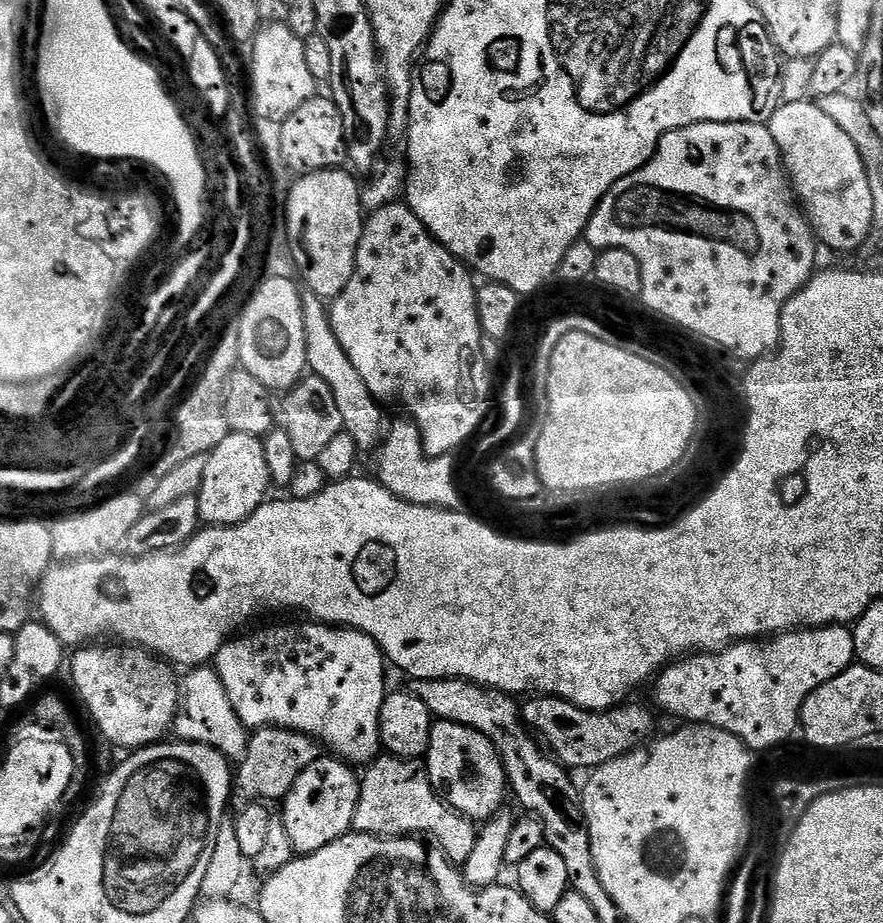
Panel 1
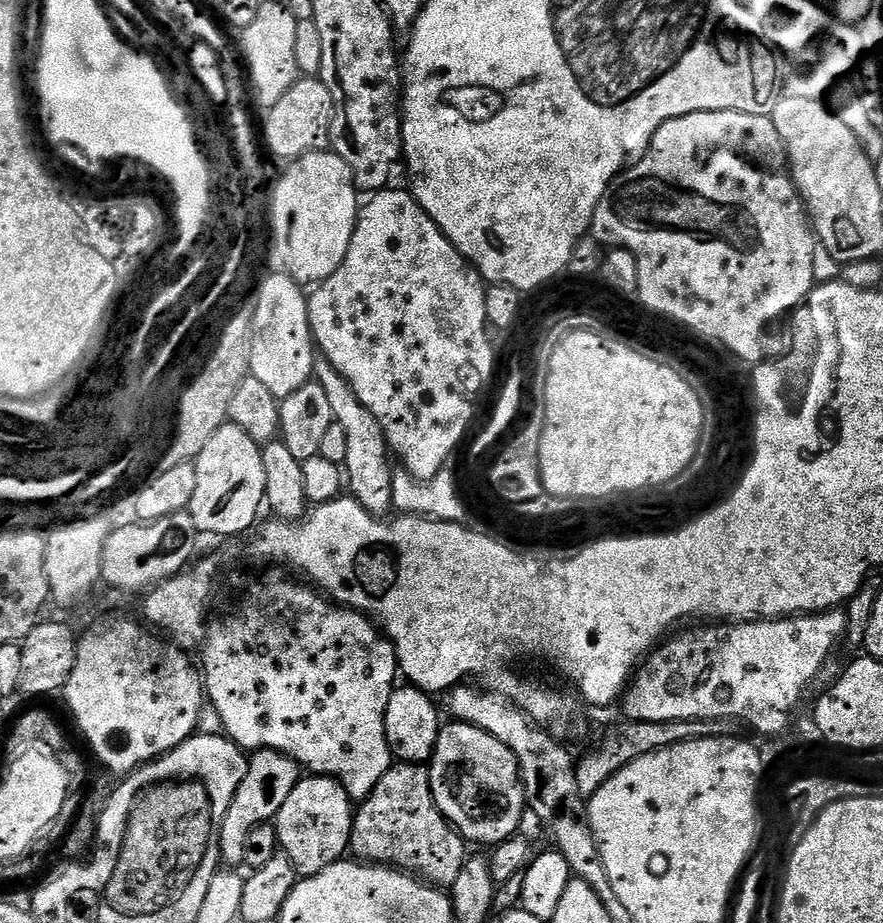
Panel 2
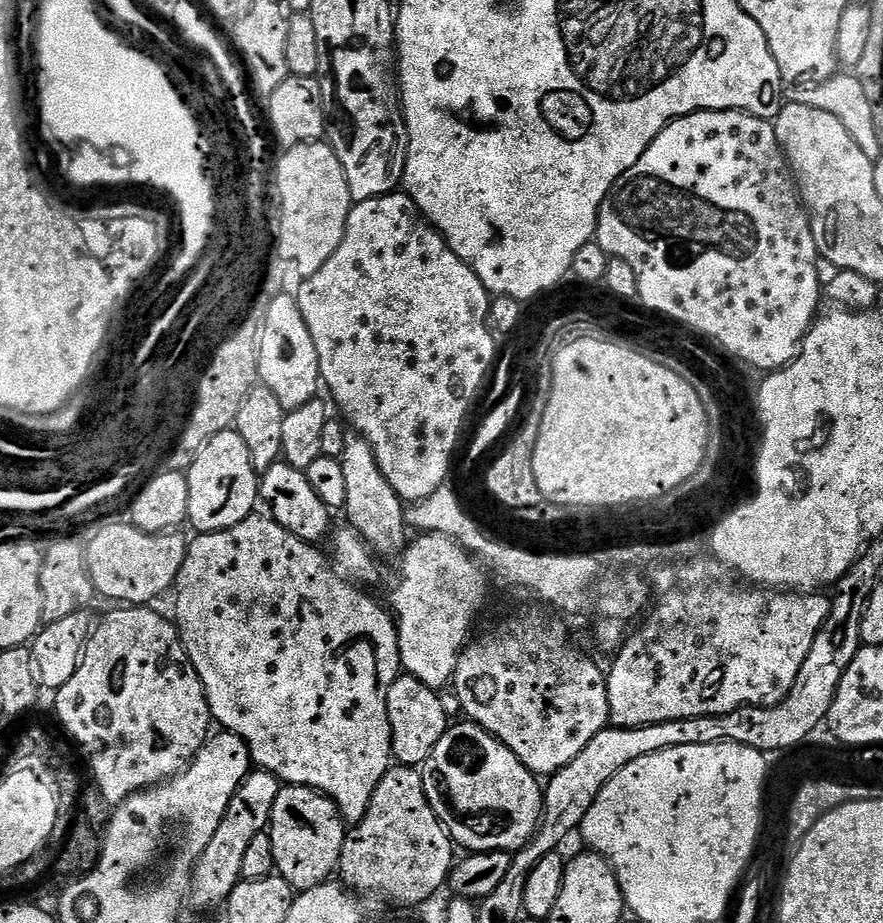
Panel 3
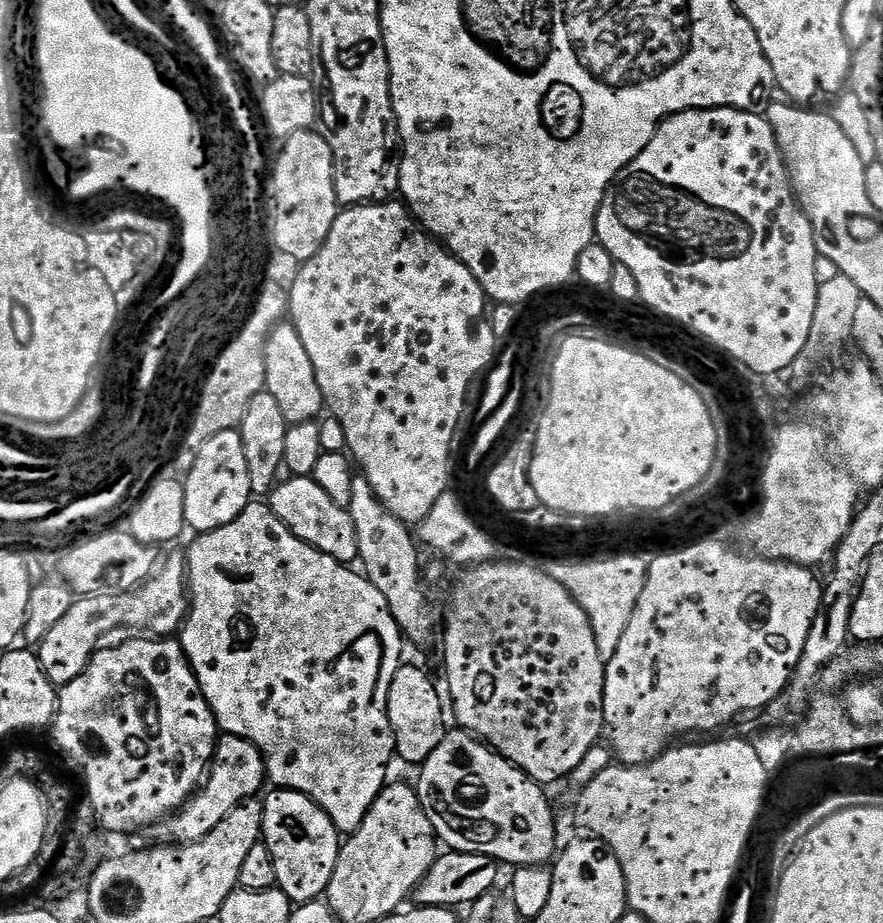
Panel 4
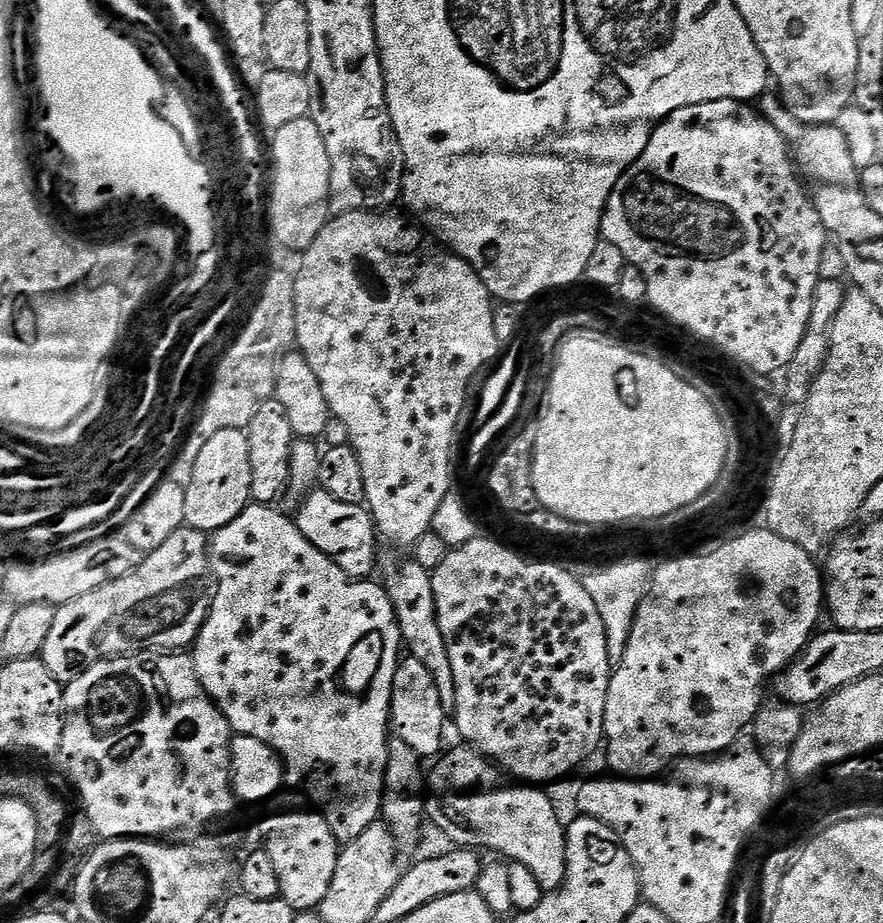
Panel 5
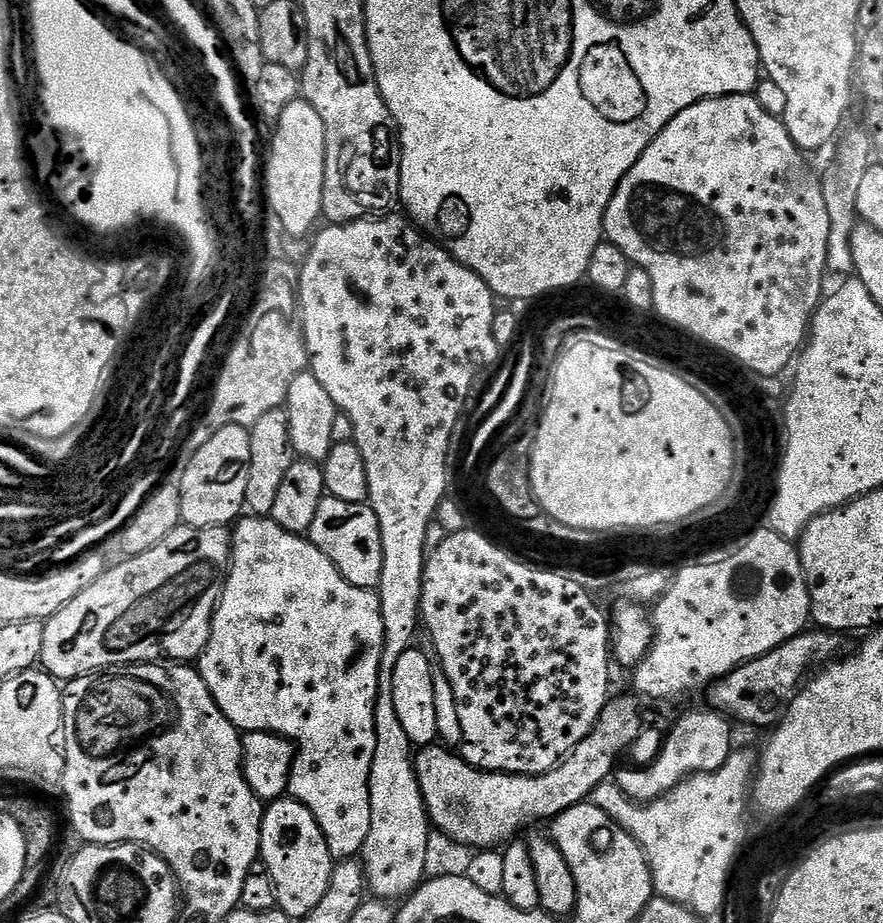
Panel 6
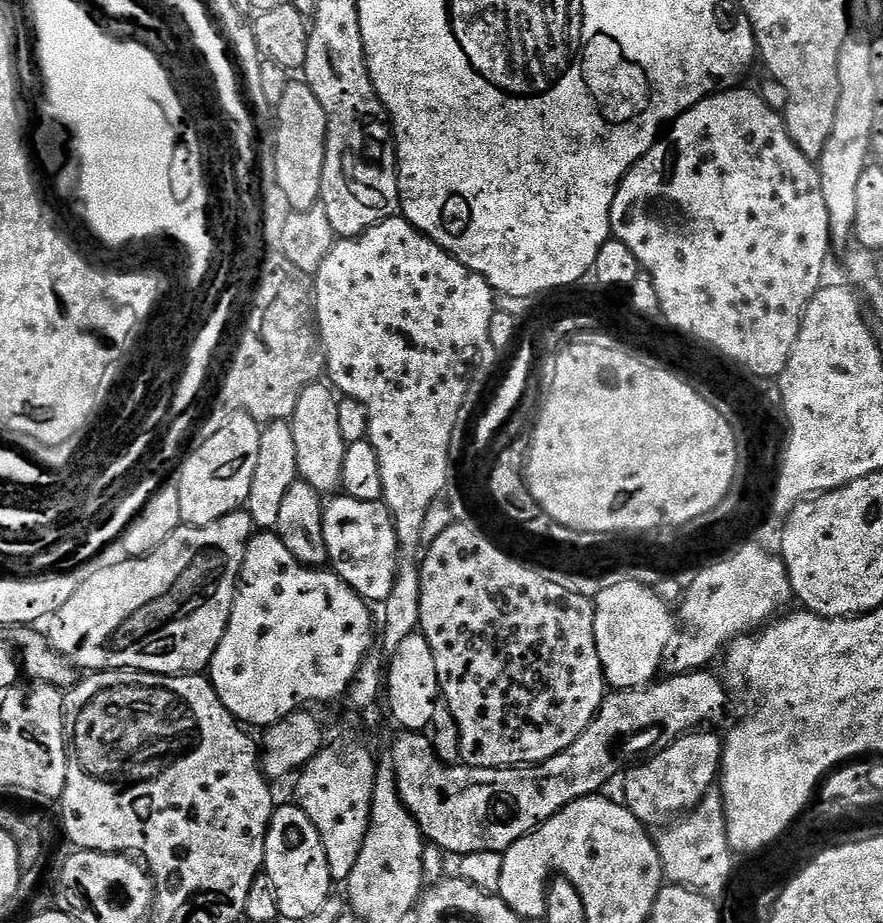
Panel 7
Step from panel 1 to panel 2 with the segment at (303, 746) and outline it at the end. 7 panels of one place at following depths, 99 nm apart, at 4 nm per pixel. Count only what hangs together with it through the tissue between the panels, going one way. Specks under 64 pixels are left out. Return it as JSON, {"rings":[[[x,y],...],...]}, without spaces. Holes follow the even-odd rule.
{"rings":[[[261,748],[251,753],[246,778],[242,778],[230,802],[230,810],[226,810],[226,818],[222,822],[220,855],[225,865],[243,865],[246,837],[250,835],[250,830],[254,830],[254,826],[259,824],[275,821],[278,810],[282,810],[282,802],[290,798],[290,790],[300,779],[302,779],[300,765],[286,754],[274,748]]]}

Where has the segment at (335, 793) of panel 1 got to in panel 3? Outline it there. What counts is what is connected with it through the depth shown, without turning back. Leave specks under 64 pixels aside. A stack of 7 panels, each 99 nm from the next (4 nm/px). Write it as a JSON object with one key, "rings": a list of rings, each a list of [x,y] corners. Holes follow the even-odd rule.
{"rings":[[[281,787],[274,802],[270,835],[274,842],[276,872],[286,878],[297,893],[327,884],[333,879],[340,862],[346,824],[329,796],[315,792],[313,788]]]}

